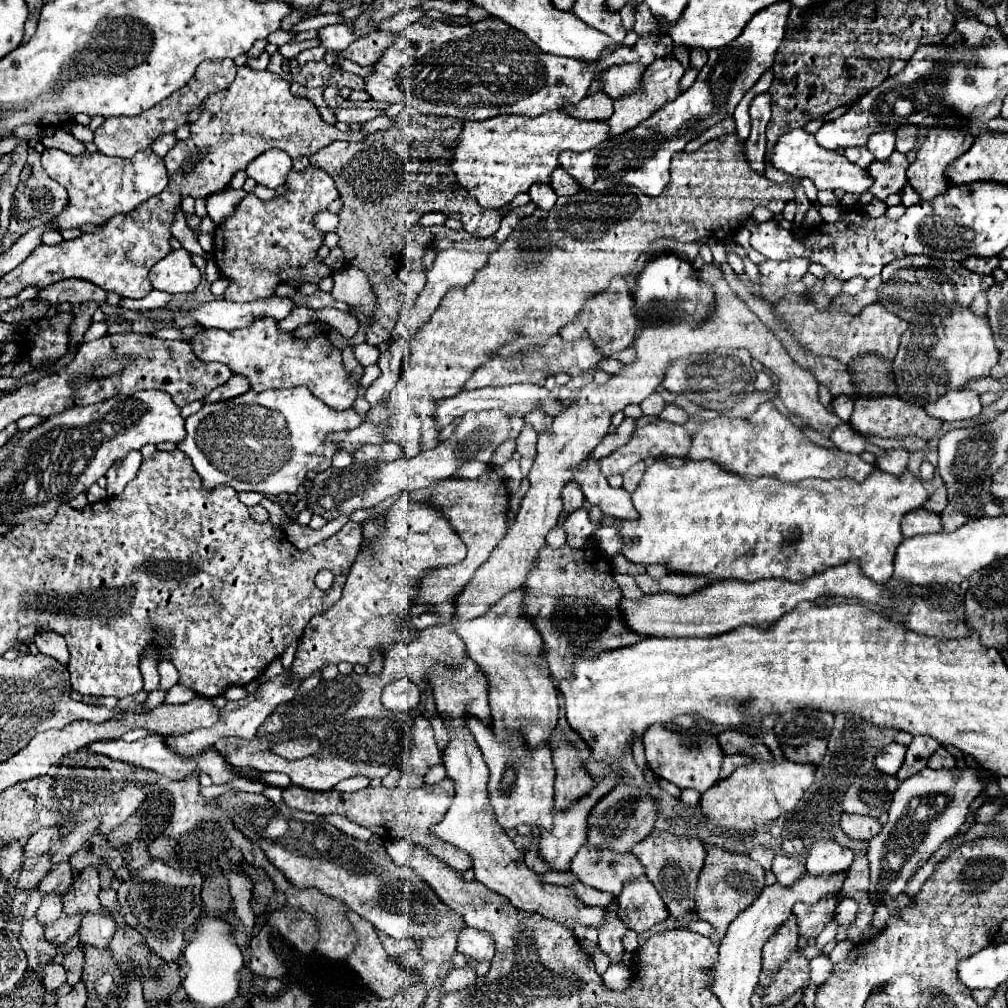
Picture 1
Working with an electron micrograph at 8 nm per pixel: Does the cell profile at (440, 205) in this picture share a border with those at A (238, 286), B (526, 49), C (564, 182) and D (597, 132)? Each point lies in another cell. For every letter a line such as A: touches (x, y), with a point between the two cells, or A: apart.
A: touches (329, 175)
B: touches (434, 115)
C: apart
D: touches (457, 178)

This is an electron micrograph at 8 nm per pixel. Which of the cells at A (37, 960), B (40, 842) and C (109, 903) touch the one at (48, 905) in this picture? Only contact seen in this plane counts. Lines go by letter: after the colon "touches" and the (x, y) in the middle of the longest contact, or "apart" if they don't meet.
A: touches (40, 921)
B: apart
C: apart

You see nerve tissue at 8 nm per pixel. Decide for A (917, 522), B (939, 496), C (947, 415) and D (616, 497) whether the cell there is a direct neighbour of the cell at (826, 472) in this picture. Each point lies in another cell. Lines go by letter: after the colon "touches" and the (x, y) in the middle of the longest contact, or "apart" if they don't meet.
A: apart
B: apart
C: apart
D: apart

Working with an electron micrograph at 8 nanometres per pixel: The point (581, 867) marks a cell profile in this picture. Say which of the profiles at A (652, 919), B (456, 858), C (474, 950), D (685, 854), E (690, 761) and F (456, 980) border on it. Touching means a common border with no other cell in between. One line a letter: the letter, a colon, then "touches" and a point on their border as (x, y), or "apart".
A: touches (629, 882)
B: apart
C: apart
D: touches (639, 861)
E: apart
F: apart

